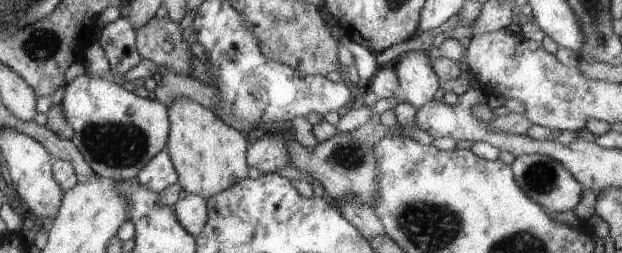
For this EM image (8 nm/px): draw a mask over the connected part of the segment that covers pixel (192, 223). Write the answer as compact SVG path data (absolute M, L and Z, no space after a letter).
M189 194L178 200L172 208L178 221L190 235L196 237L202 233L207 220L207 200L201 195Z

